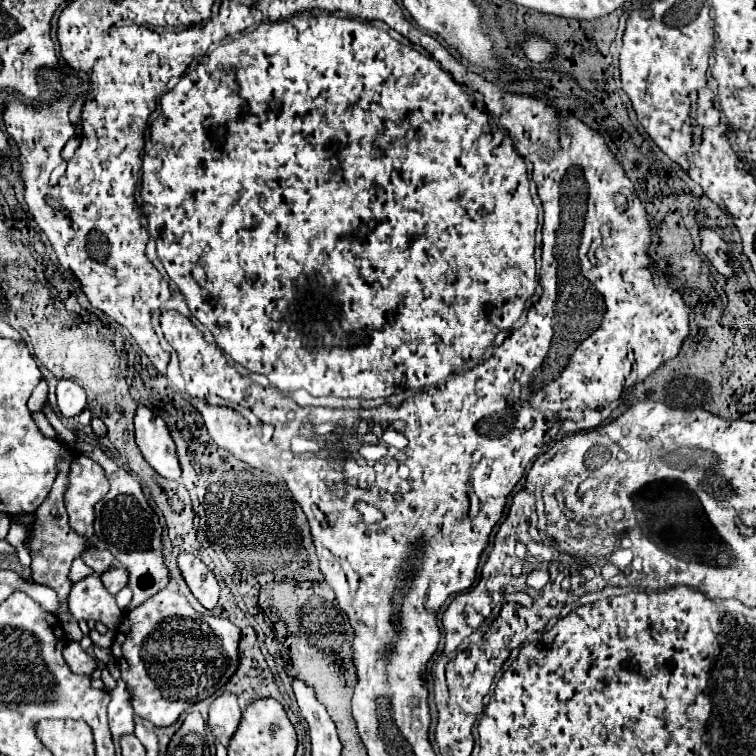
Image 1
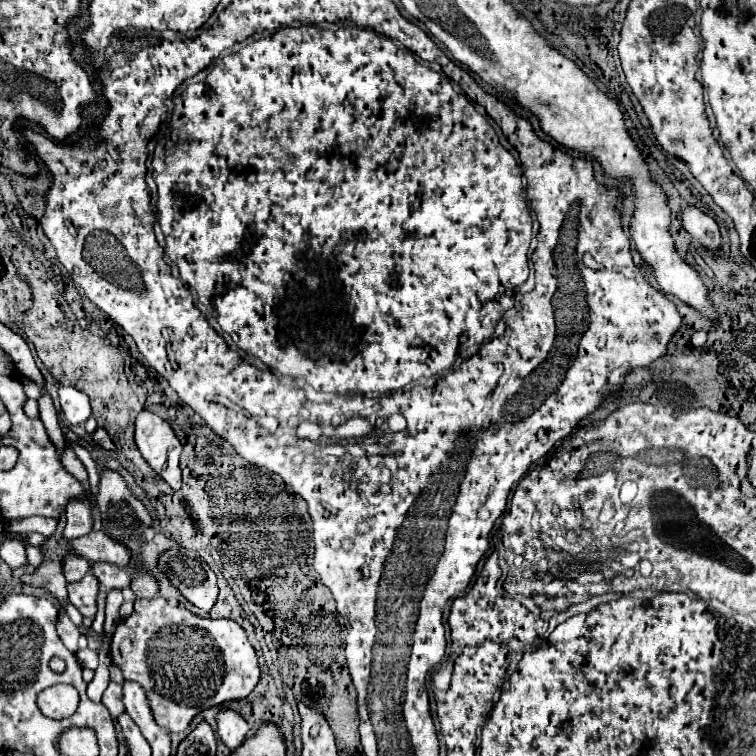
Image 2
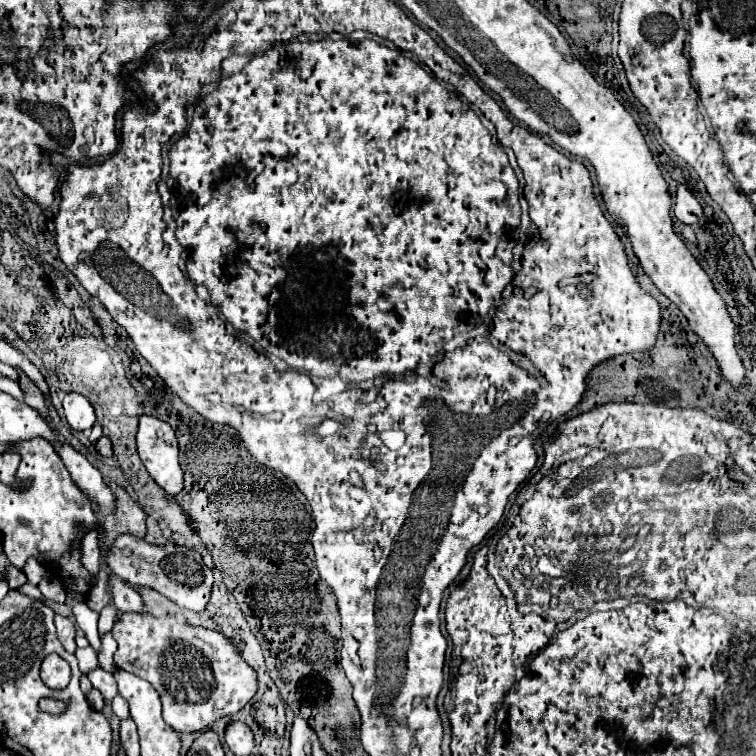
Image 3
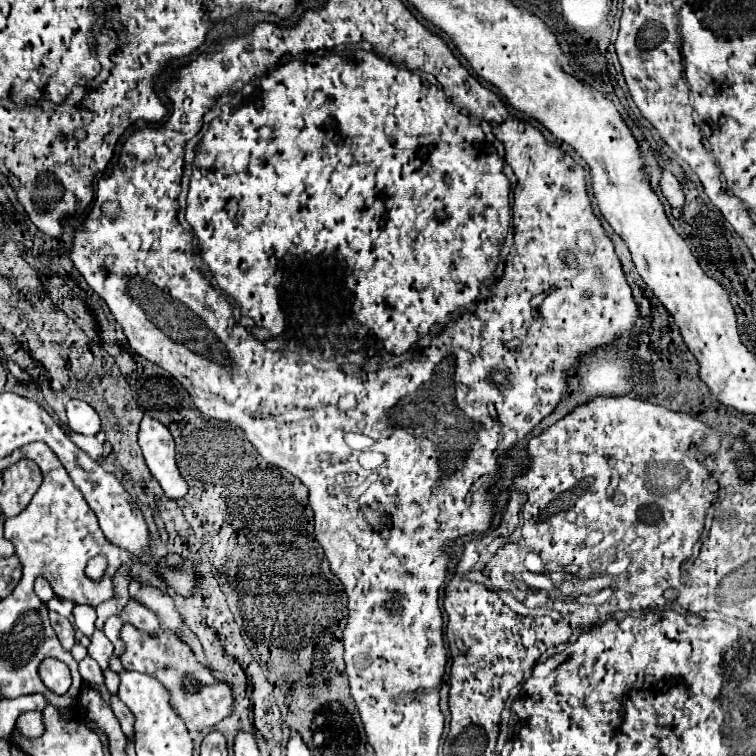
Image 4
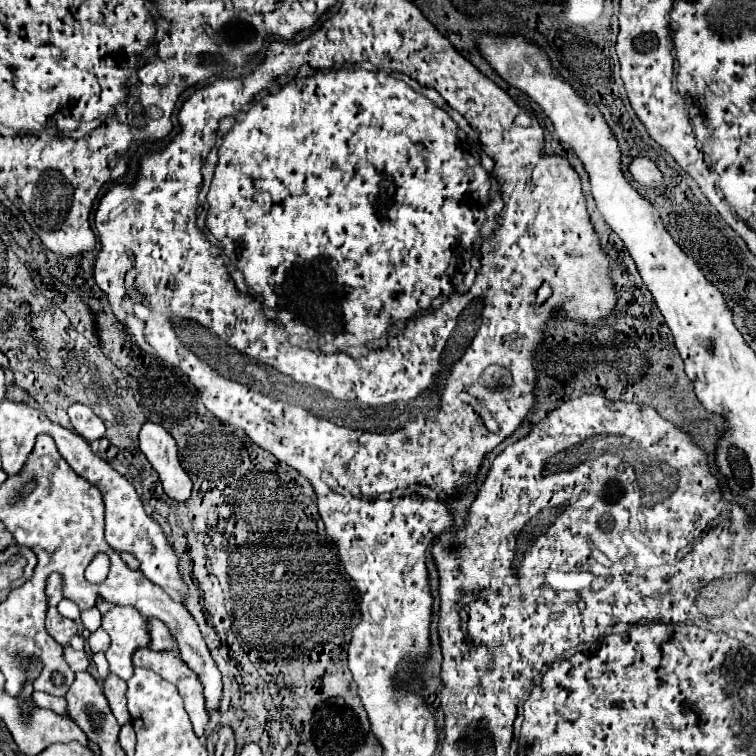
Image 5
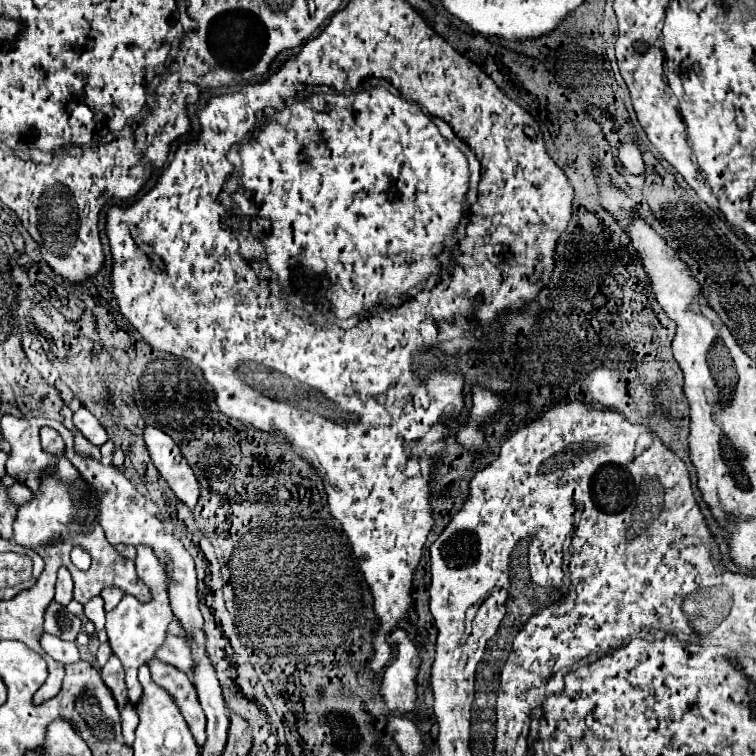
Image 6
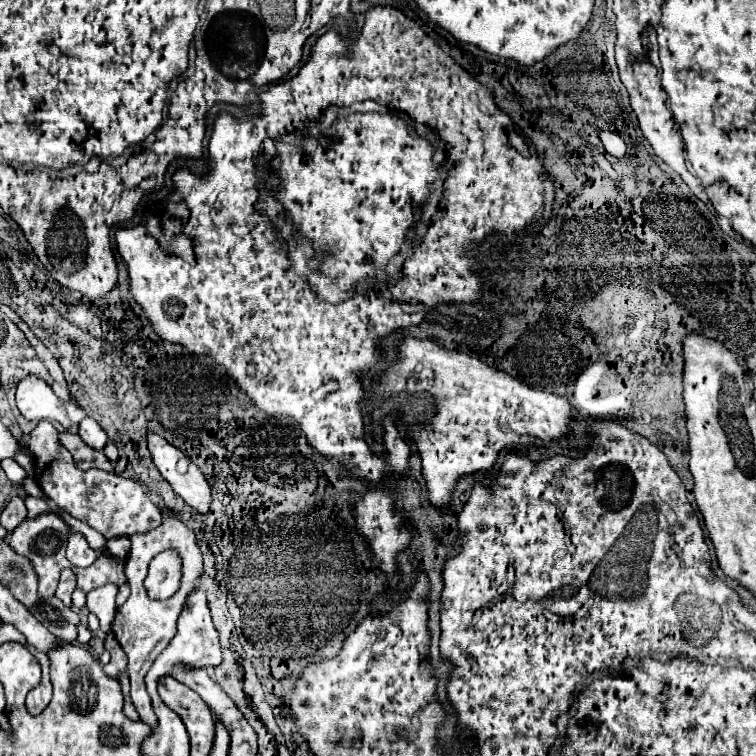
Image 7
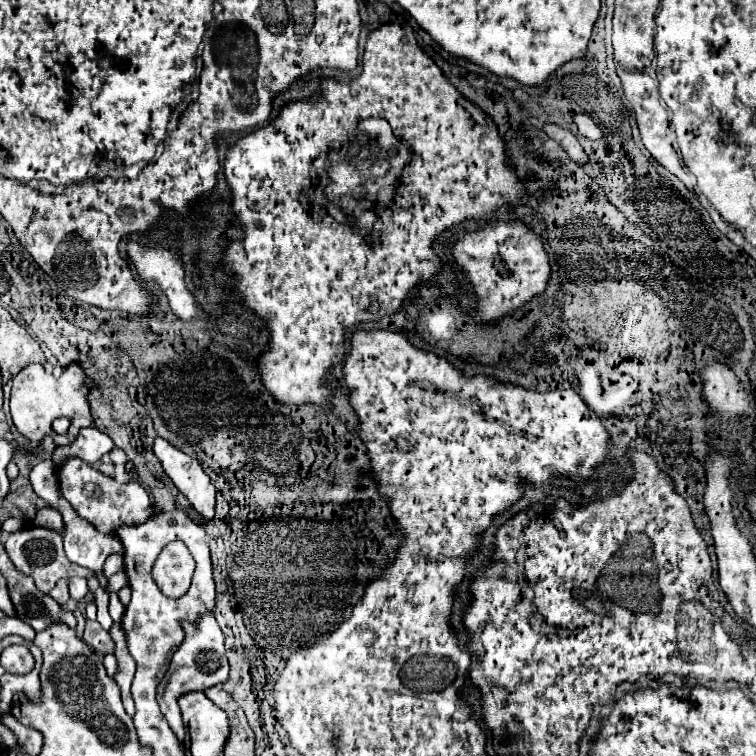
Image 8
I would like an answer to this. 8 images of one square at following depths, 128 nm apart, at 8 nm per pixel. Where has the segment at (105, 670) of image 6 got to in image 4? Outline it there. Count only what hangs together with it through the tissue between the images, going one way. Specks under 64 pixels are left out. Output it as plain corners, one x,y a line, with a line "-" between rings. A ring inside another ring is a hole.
112,696
110,698
110,708
116,714
116,718
118,718
120,726
122,726
122,732
128,738
132,738
134,736
134,716
132,716
132,712
122,704
122,700
118,696

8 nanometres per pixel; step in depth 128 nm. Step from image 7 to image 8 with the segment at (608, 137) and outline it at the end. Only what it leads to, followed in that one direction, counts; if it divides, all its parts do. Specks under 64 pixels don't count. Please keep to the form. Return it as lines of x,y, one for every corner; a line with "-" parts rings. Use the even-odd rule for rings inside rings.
576,114
576,116
574,116
574,124
576,124
578,132
580,132
582,136
590,138
590,140
598,140
598,138
604,136
602,130
594,124
594,120
592,120
590,116
586,116
586,114

